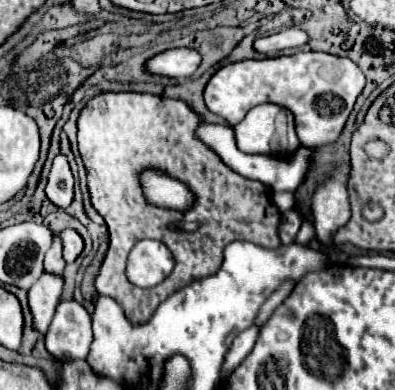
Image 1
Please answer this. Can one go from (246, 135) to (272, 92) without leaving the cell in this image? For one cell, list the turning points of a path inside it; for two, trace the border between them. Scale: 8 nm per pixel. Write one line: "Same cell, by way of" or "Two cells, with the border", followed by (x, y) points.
Two cells, with the border (233, 128), (243, 120), (243, 117), (253, 107), (265, 103), (274, 103), (288, 109), (294, 115), (294, 128), (296, 129), (300, 144)

